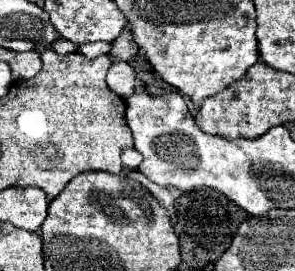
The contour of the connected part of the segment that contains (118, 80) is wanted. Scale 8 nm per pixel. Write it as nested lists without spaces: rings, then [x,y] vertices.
[[[113,61],[109,73],[107,73],[107,85],[111,91],[115,91],[119,97],[129,97],[135,91],[135,71],[129,63]]]

